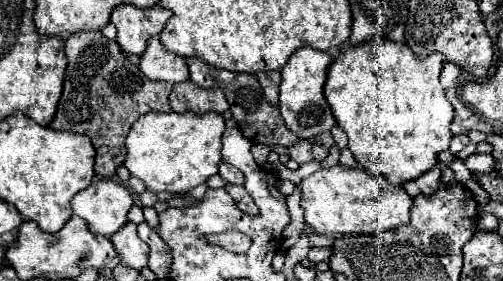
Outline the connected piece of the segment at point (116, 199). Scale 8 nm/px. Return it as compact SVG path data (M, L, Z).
M102 178L74 196L72 210L76 216L86 220L92 232L100 232L102 236L110 238L128 222L126 214L132 204L132 196L124 184Z

